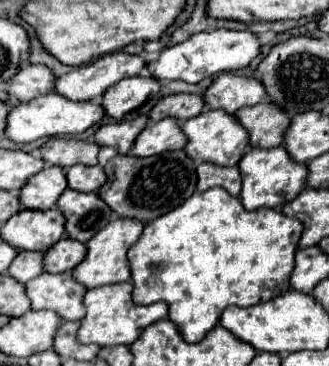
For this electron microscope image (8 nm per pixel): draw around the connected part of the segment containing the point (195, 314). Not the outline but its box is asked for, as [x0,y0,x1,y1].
[127,187,303,343]

